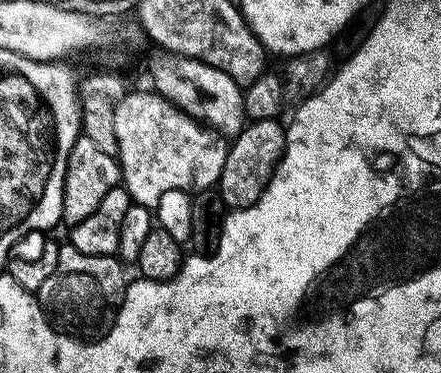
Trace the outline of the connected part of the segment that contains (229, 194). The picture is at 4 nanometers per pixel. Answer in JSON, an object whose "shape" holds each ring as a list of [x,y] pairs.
{"shape":[[[255,119],[247,122],[240,134],[233,136],[226,148],[224,169],[216,184],[223,208],[247,207],[257,201],[260,193],[264,193],[272,173],[282,159],[282,150],[286,148],[286,127],[280,124],[278,119]]]}

